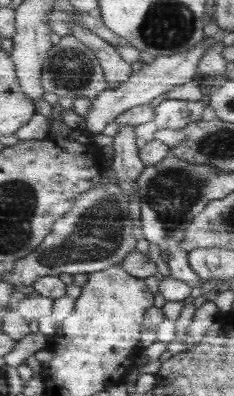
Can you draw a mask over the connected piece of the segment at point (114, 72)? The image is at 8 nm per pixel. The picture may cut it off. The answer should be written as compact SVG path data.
M75 21L75 25L73 25L73 35L96 52L111 88L125 84L136 72L131 62L123 60L113 43L105 40L100 34L95 34L85 25L81 25L79 21Z

